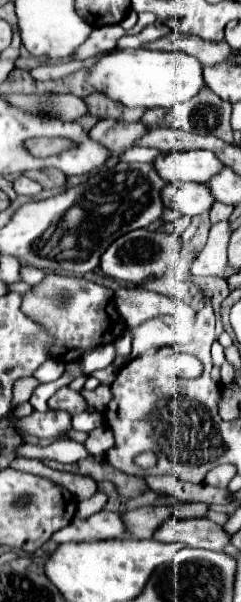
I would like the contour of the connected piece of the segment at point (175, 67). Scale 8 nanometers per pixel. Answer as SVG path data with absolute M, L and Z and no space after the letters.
M113 49L105 53L87 71L87 83L107 99L125 107L165 107L171 109L175 103L195 97L205 89L201 81L203 65L185 53L173 51L149 51L149 49Z

